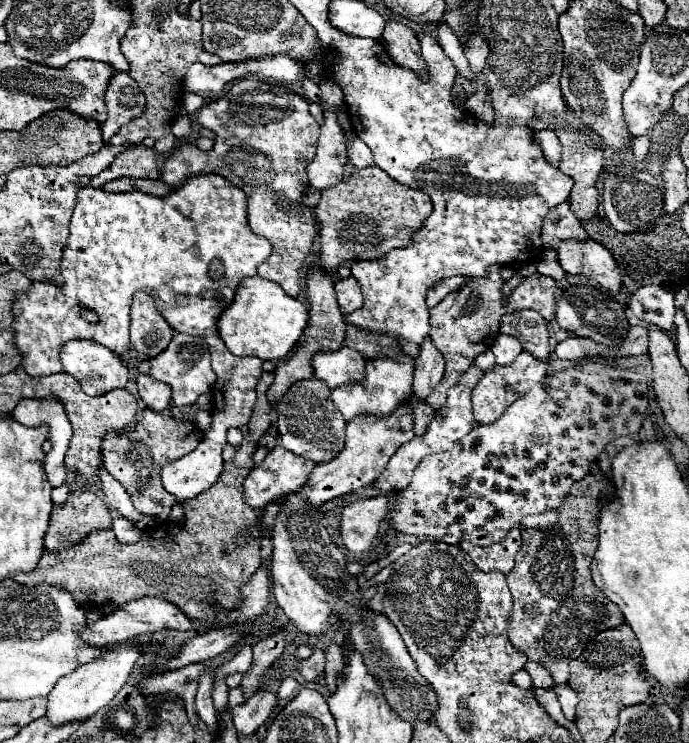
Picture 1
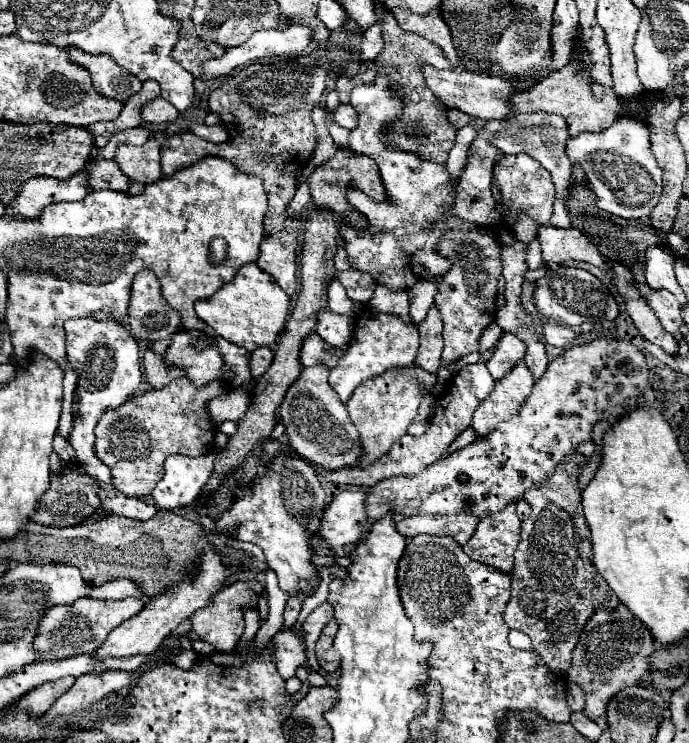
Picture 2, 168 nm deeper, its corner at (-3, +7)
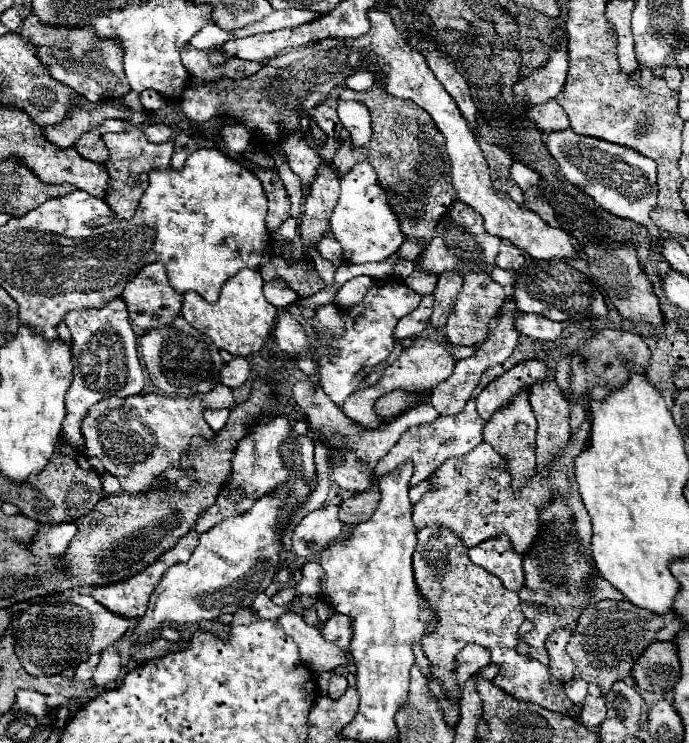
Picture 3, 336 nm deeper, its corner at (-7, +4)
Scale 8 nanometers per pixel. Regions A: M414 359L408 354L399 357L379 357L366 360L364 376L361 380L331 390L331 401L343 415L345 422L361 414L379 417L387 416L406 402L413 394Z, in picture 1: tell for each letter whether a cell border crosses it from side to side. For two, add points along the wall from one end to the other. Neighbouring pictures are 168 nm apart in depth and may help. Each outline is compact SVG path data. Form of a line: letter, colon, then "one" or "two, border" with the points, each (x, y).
A: one

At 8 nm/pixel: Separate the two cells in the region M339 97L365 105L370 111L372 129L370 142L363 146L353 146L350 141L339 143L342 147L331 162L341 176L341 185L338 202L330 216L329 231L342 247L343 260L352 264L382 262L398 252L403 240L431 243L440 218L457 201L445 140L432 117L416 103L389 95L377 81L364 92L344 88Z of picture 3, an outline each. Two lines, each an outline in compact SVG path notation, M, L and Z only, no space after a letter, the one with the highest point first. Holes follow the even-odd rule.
M377 81L364 92L344 88L339 97L365 105L370 111L372 129L370 142L363 146L353 146L350 141L339 143L342 147L331 162L339 176L347 175L356 164L370 163L380 188L387 192L405 240L431 243L440 218L457 201L445 140L432 117L416 103L389 95Z
M367 161L356 164L347 175L341 176L340 181L340 193L330 216L329 231L342 247L343 260L352 264L382 262L398 252L405 240L404 234L371 164Z

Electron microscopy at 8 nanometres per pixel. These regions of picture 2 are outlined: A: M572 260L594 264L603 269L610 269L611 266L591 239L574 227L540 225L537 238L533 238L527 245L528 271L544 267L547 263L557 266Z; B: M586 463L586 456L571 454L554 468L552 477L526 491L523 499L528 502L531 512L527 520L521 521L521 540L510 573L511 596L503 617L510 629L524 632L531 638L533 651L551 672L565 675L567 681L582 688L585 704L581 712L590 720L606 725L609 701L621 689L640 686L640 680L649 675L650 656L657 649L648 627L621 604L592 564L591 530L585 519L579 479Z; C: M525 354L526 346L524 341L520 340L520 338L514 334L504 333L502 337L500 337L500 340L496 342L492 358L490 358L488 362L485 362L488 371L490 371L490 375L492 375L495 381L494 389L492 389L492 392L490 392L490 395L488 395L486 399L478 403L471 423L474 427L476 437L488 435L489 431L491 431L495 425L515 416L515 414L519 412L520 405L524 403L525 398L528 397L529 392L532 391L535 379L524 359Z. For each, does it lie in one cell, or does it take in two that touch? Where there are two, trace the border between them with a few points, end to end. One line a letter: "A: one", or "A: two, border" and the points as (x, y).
A: two, border (536, 239), (540, 243), (541, 257), (546, 263)
B: two, border (620, 603), (614, 608), (597, 609), (583, 625), (571, 651), (570, 665), (565, 674)
C: two, border (523, 359), (520, 359), (501, 378), (495, 381)

